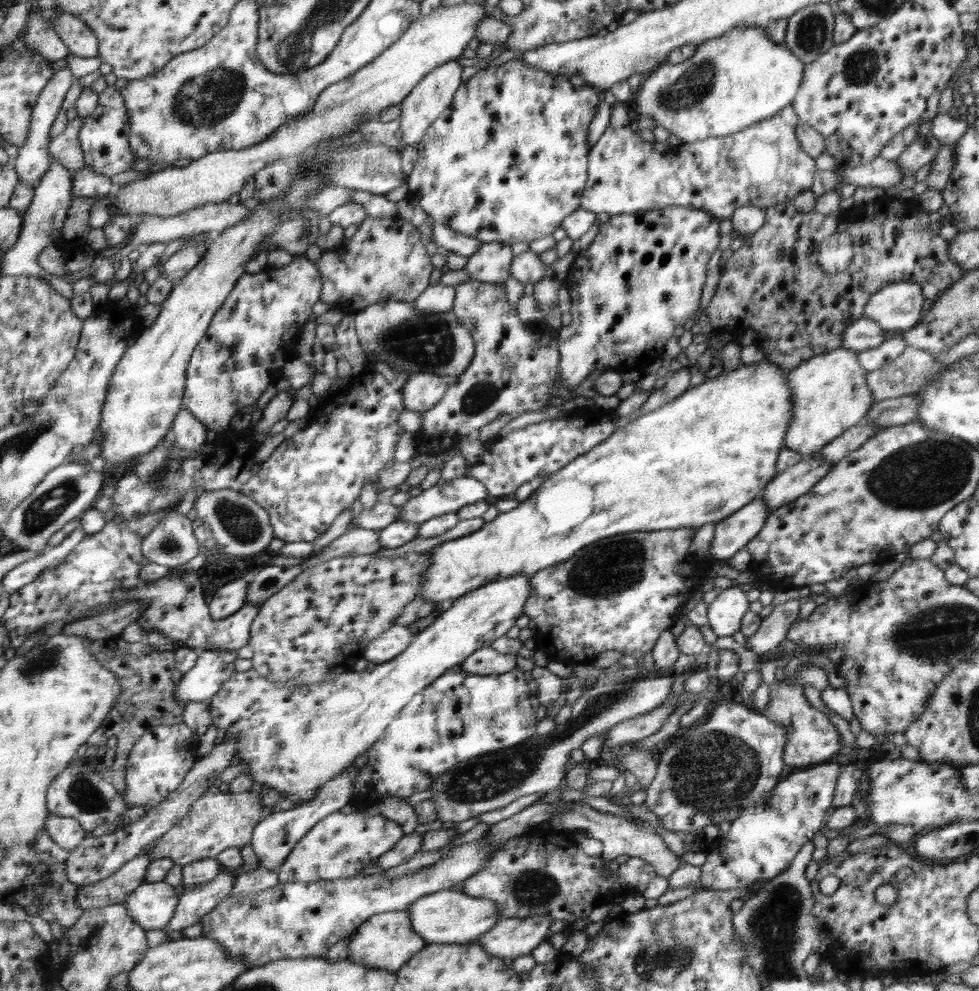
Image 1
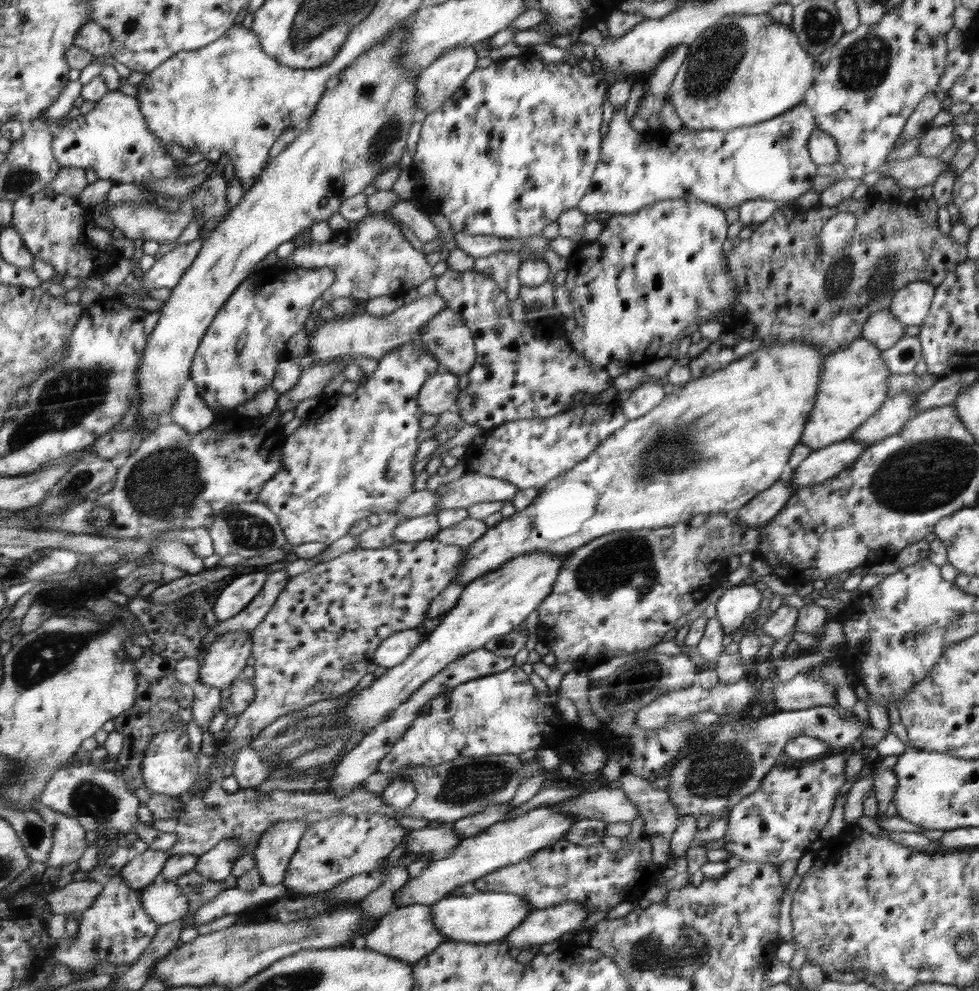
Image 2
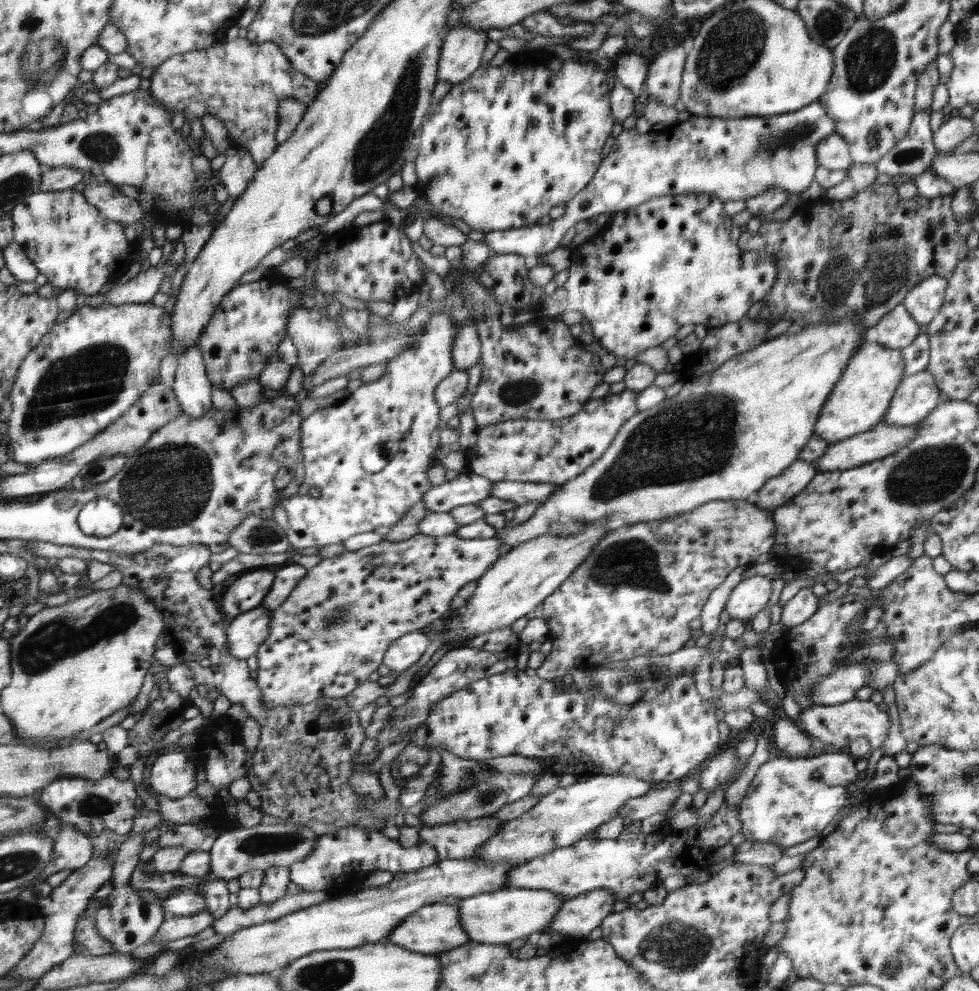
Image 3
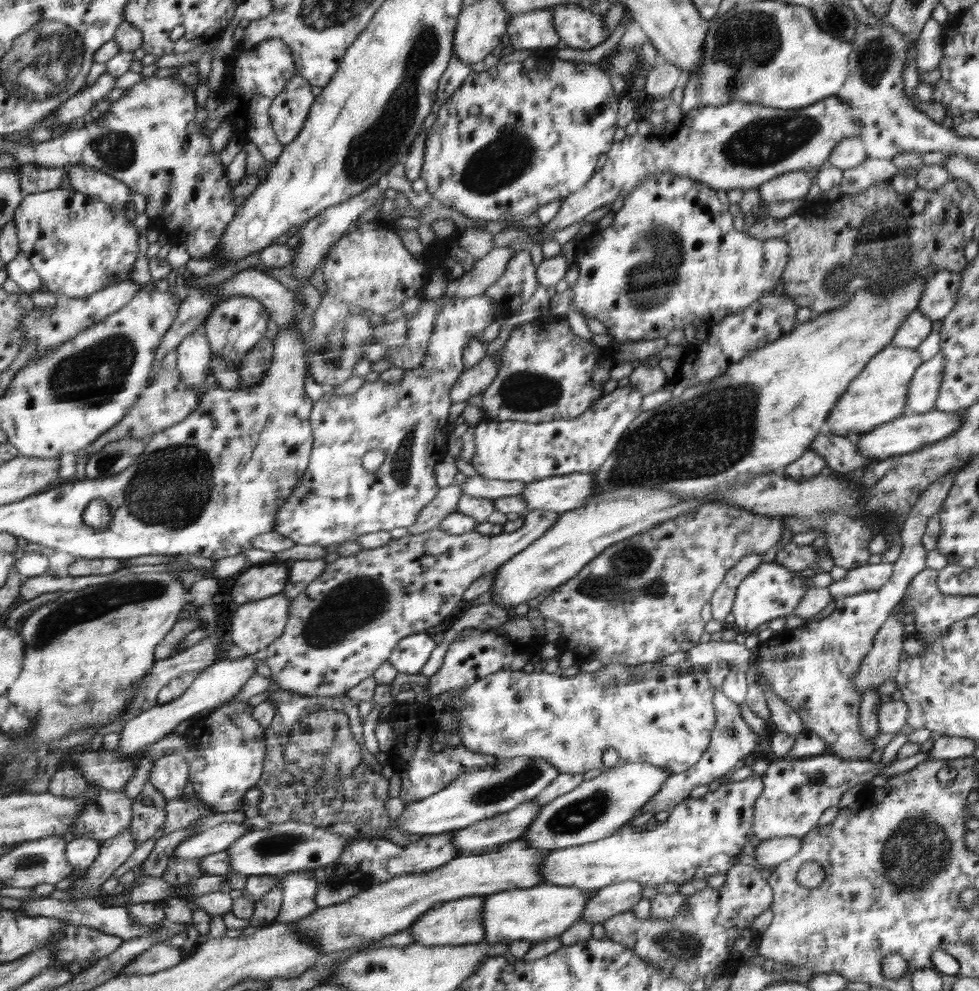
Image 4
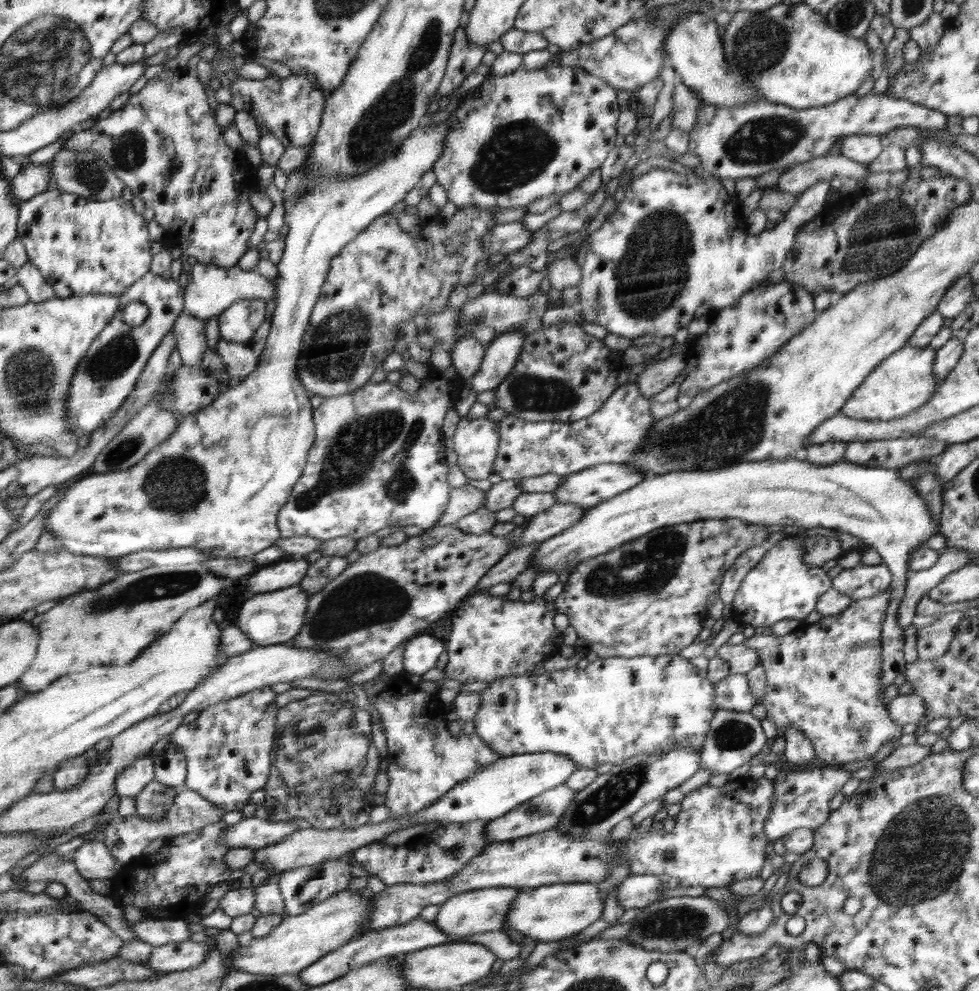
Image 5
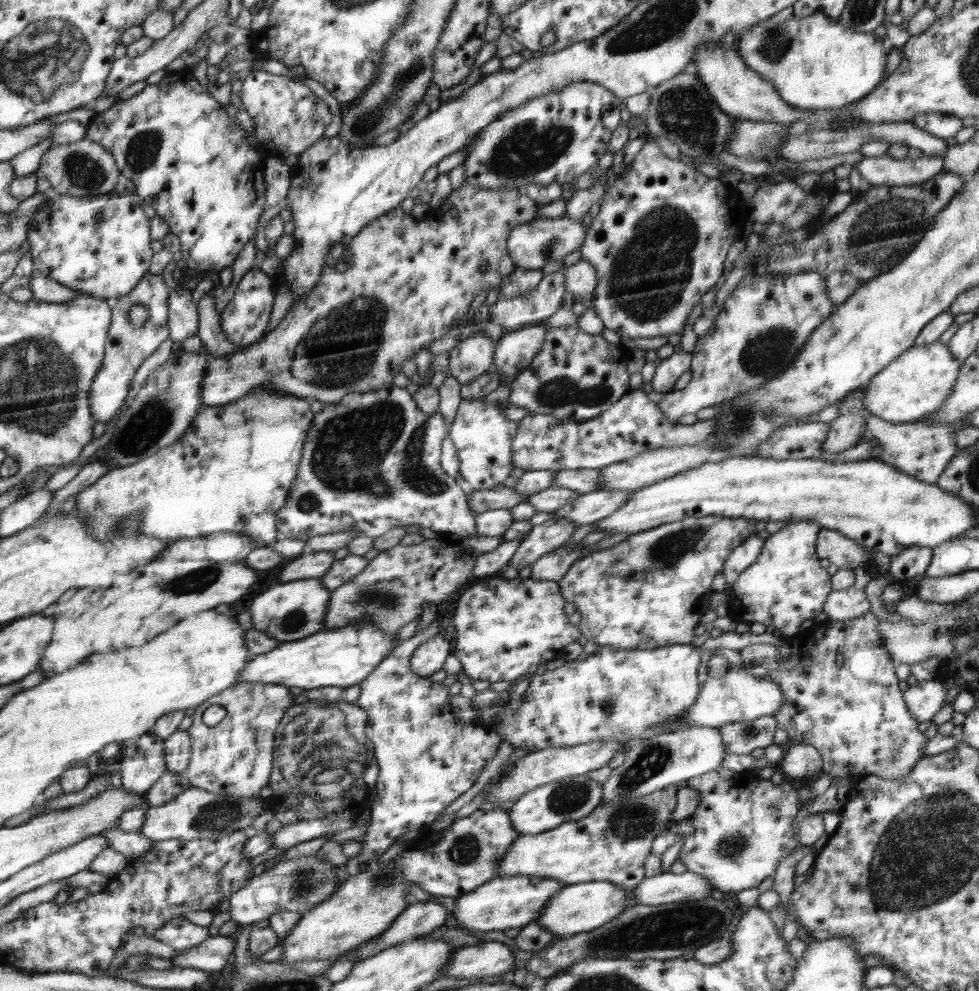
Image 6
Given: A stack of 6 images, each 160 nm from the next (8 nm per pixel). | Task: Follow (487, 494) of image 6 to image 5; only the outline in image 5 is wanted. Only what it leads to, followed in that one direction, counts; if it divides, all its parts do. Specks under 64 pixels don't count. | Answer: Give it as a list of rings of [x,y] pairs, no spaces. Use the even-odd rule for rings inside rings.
[[[468,484],[453,488],[446,511],[440,515],[436,524],[438,526],[442,524],[453,525],[463,516],[478,510],[480,507],[484,507],[483,500],[485,499],[485,492]]]

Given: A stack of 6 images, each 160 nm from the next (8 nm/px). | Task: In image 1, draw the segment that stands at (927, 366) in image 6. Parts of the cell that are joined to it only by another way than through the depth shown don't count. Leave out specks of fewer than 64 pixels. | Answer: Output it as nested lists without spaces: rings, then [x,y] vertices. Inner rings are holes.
[[[840,347],[833,352],[814,356],[790,371],[787,385],[792,391],[792,418],[784,435],[784,447],[808,459],[867,416],[874,406],[874,399],[872,391],[866,387],[867,372],[860,368],[856,356],[858,350]]]

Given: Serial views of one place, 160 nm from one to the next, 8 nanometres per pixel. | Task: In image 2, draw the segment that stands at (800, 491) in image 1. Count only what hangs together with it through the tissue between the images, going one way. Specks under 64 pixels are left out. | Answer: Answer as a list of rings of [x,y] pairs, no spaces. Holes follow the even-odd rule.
[[[850,438],[812,451],[788,479],[796,491],[820,484],[851,467],[872,442],[858,442]]]

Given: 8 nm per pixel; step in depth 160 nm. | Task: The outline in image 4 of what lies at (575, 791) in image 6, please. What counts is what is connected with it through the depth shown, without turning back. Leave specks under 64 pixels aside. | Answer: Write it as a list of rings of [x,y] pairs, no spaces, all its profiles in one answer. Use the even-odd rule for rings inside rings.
[[[528,801],[514,811],[482,820],[472,827],[456,831],[452,838],[452,845],[456,845],[458,856],[476,855],[488,852],[512,840],[518,840],[530,830],[532,820],[540,816],[542,808],[544,806],[538,805],[538,802]]]

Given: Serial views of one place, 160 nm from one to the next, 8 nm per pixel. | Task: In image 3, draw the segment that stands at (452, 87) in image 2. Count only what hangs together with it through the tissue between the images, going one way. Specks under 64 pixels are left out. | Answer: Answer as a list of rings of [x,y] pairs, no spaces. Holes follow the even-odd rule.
[[[459,23],[448,30],[440,51],[438,80],[447,80],[454,85],[470,78],[480,67],[488,42],[487,33],[488,30]]]

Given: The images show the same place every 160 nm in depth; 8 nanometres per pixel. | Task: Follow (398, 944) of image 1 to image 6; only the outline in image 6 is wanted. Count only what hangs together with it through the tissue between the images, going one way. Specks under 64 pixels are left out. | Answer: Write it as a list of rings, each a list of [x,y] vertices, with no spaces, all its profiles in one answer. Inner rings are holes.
[[[512,876],[496,878],[485,883],[482,887],[456,899],[453,909],[456,922],[468,930],[502,930],[506,932],[512,927],[525,927],[534,922],[538,915],[547,907],[548,899],[555,892],[566,888],[566,883],[556,879],[540,879],[540,877]]]

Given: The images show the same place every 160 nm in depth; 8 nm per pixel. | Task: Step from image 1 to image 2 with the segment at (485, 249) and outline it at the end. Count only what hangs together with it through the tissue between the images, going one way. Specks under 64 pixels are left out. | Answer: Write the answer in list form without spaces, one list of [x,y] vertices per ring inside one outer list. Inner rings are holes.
[[[513,250],[493,252],[485,257],[475,258],[474,272],[483,273],[498,283],[510,300],[519,298],[518,293],[523,285],[518,271],[523,260]]]

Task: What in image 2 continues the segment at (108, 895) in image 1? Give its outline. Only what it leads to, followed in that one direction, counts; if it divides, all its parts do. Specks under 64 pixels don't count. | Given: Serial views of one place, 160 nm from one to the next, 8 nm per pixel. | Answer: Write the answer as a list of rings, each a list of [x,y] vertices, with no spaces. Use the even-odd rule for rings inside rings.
[[[140,847],[138,854],[121,870],[120,877],[128,887],[142,890],[159,880],[158,876],[170,857],[168,850]]]

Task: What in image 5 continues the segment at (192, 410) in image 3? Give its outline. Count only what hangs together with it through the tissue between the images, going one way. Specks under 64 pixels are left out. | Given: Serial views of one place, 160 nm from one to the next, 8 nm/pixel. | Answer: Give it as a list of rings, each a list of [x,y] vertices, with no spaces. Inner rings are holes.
[[[183,311],[179,316],[172,334],[176,338],[178,354],[182,357],[183,365],[195,366],[202,361],[202,355],[208,347],[206,338],[206,322],[198,320]]]

